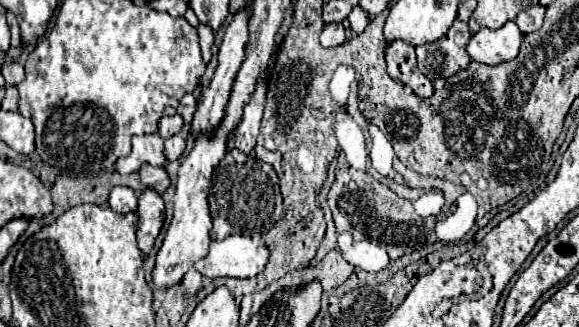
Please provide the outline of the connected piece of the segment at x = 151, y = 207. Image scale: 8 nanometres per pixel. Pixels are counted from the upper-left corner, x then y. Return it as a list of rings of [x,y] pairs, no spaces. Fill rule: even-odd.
[[[144,190],[138,198],[138,210],[136,210],[140,222],[136,230],[136,240],[138,248],[148,254],[154,246],[154,240],[162,228],[164,222],[164,202],[162,196],[156,194],[154,190]]]

